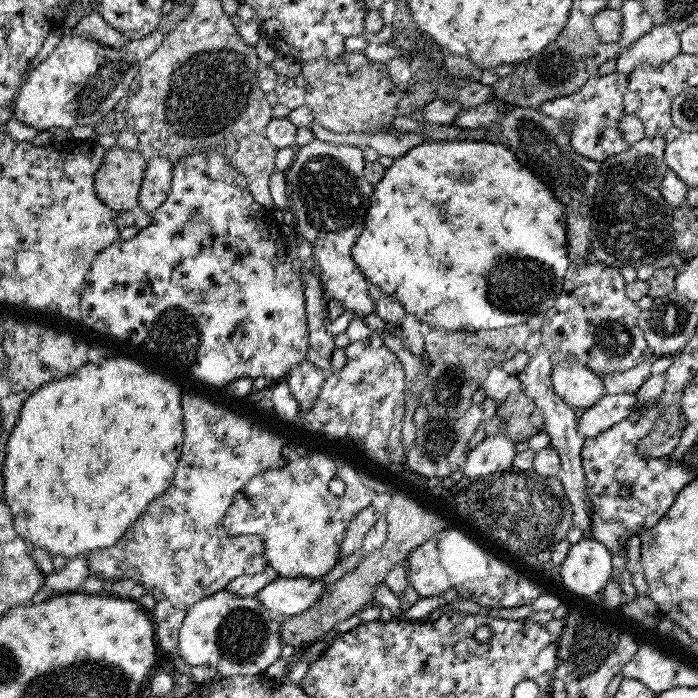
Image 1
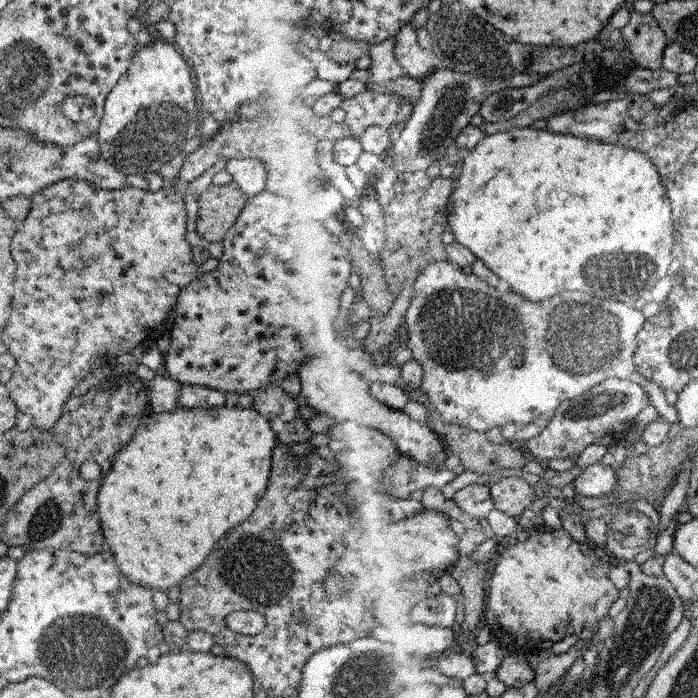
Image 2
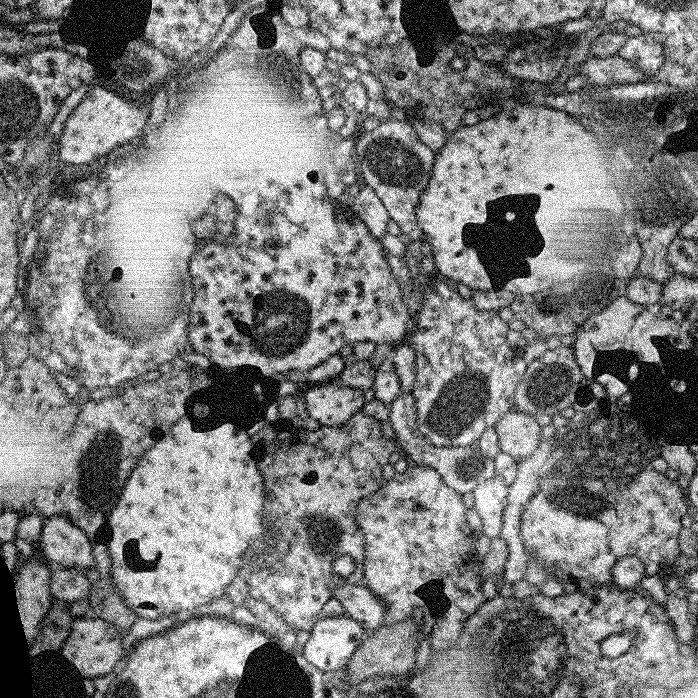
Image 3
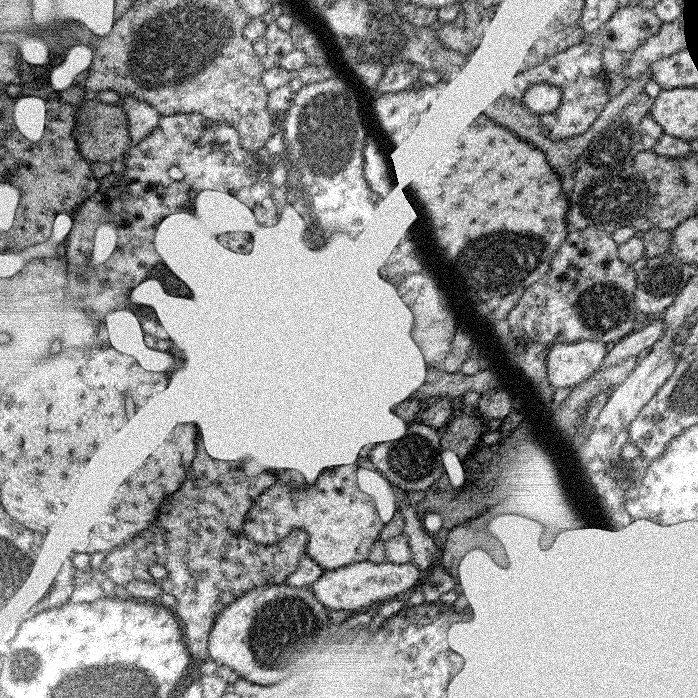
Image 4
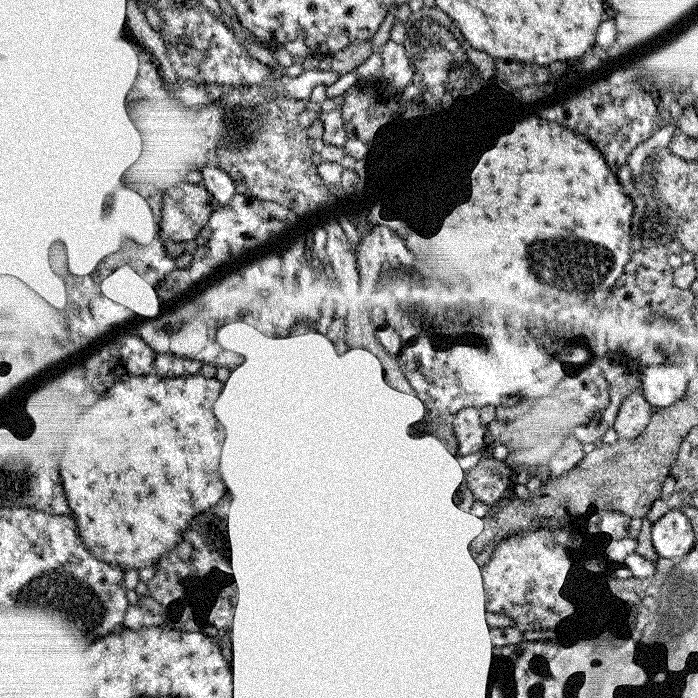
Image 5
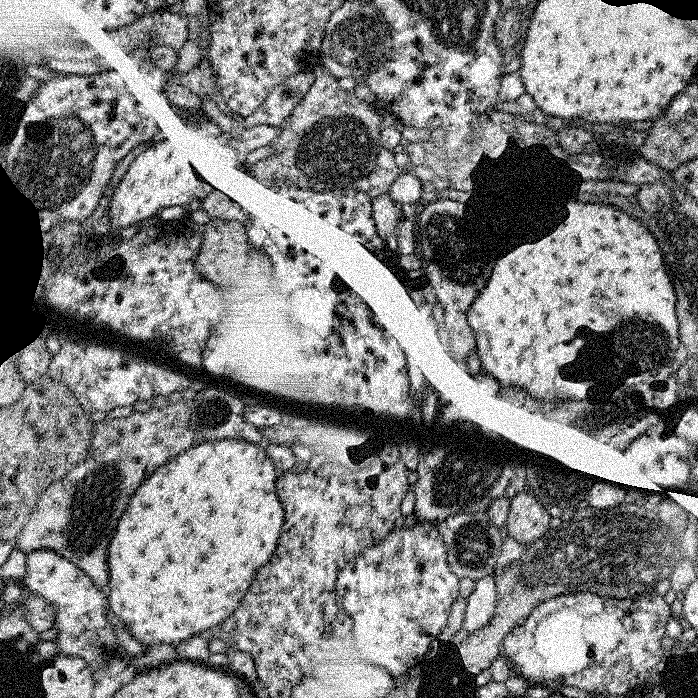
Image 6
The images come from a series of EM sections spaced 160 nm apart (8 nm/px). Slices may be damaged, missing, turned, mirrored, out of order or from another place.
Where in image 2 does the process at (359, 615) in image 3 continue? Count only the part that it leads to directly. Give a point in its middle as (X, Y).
(423, 640)

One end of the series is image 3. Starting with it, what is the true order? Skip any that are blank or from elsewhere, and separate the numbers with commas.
3, 6, 1, 4, 5, 2

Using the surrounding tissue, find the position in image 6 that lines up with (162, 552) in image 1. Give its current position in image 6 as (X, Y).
(273, 627)

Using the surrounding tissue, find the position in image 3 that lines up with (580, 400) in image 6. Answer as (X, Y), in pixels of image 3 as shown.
(552, 287)

